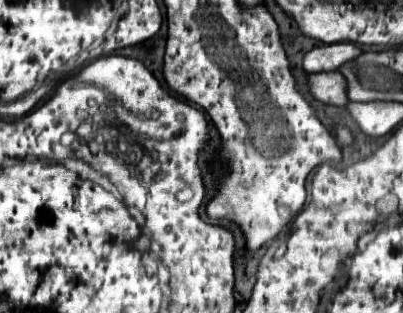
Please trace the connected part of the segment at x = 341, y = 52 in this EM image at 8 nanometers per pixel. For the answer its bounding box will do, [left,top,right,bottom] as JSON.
[302,42,362,73]

